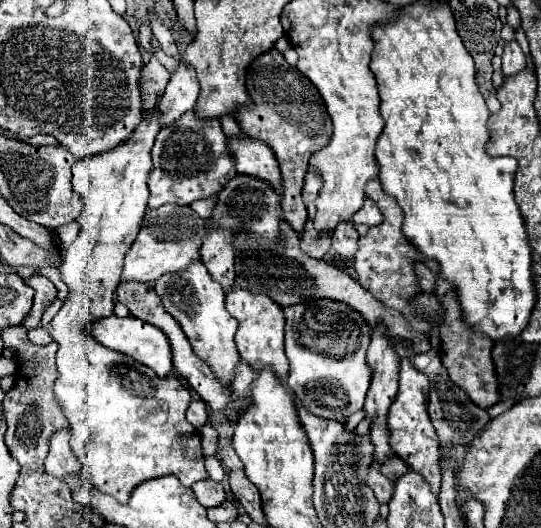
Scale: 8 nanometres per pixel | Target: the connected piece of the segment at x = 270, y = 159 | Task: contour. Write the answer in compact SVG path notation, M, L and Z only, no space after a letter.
M232 138L230 152L236 162L236 170L240 174L254 176L258 180L266 180L272 188L280 190L282 178L274 152L260 140L254 138Z

